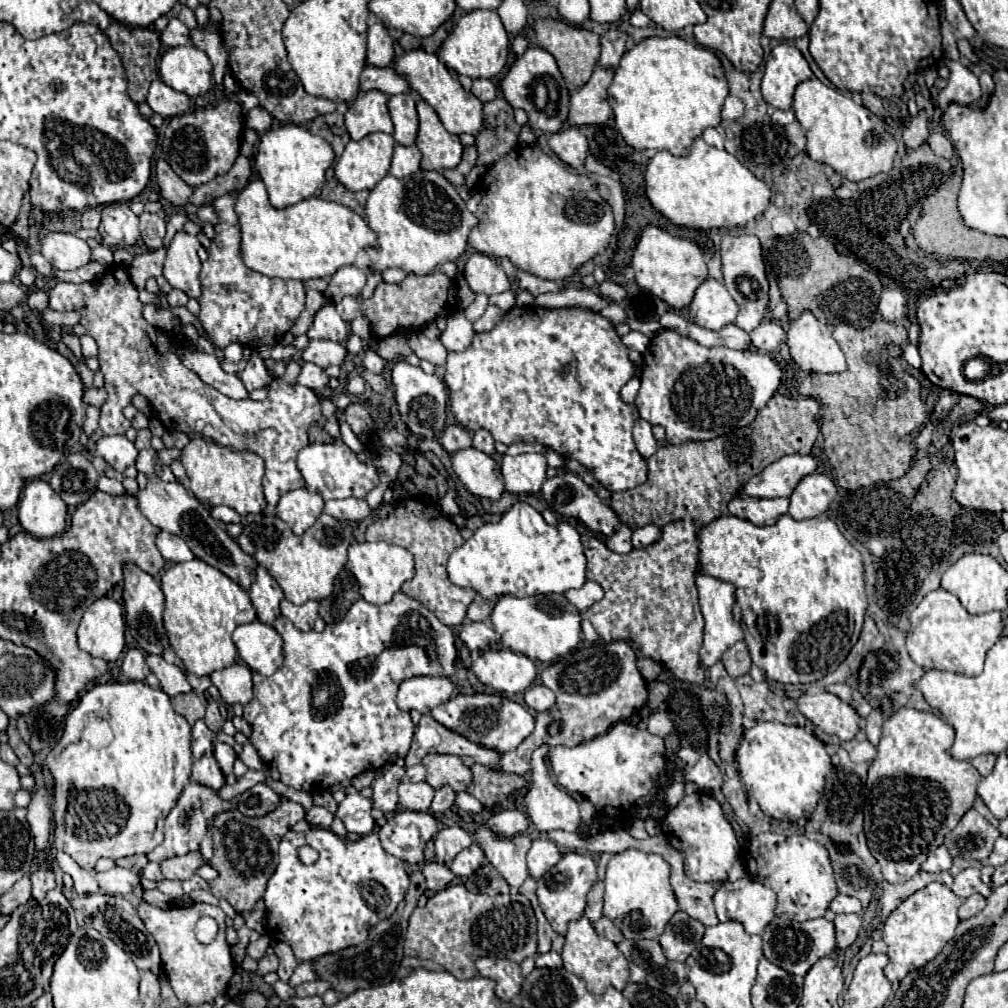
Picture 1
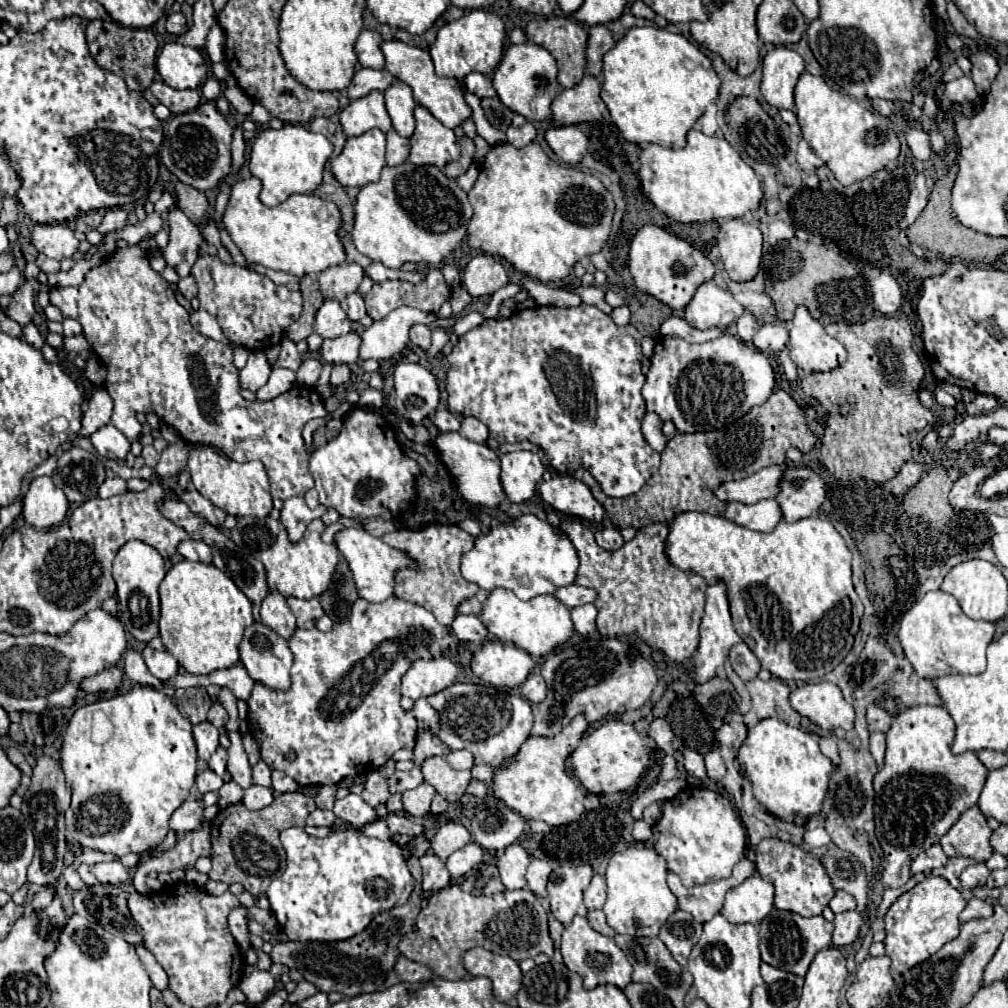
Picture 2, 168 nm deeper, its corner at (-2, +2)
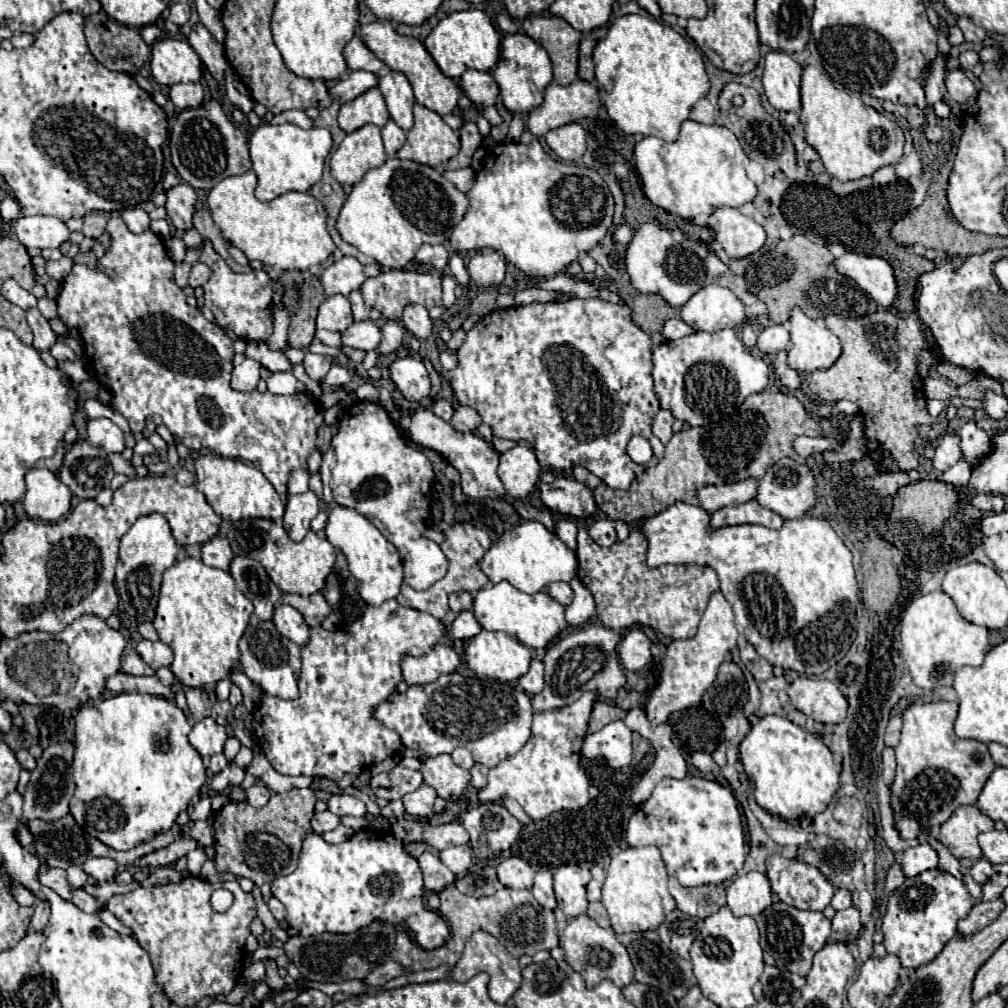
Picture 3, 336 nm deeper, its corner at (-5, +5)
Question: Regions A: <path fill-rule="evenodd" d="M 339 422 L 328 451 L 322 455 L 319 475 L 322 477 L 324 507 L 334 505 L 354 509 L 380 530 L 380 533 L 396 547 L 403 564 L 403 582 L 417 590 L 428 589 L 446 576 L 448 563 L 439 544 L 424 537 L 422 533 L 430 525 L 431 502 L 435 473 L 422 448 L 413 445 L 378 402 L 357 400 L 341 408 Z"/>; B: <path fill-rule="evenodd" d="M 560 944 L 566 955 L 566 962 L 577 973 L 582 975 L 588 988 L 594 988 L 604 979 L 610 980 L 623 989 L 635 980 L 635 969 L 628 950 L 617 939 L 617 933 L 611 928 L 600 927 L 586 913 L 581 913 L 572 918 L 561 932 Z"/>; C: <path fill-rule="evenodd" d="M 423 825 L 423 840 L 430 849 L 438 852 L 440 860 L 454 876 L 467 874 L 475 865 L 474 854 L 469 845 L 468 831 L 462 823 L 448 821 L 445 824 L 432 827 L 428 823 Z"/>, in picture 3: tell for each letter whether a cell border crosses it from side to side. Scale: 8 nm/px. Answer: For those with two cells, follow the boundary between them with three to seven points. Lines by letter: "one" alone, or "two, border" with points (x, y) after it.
A: one
B: one
C: two, border (468, 844), (449, 846), (438, 853)

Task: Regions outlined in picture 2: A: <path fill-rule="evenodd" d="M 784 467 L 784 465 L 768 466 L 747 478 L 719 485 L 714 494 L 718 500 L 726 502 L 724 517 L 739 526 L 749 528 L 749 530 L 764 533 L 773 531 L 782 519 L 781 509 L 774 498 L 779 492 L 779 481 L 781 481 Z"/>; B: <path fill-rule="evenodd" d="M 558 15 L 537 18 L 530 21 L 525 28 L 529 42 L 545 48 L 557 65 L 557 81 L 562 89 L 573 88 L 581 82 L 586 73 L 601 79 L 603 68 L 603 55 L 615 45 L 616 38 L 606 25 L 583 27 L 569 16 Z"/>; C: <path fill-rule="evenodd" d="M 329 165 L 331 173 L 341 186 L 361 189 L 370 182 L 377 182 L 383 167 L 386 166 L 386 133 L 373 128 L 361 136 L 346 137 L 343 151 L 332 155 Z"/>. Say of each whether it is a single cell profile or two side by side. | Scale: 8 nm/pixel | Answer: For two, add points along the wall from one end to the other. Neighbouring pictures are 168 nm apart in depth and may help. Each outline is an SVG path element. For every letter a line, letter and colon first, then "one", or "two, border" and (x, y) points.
A: two, border (773, 499), (763, 498), (749, 504), (734, 500), (726, 503)
B: two, border (587, 28), (584, 51), (586, 72)
C: one

